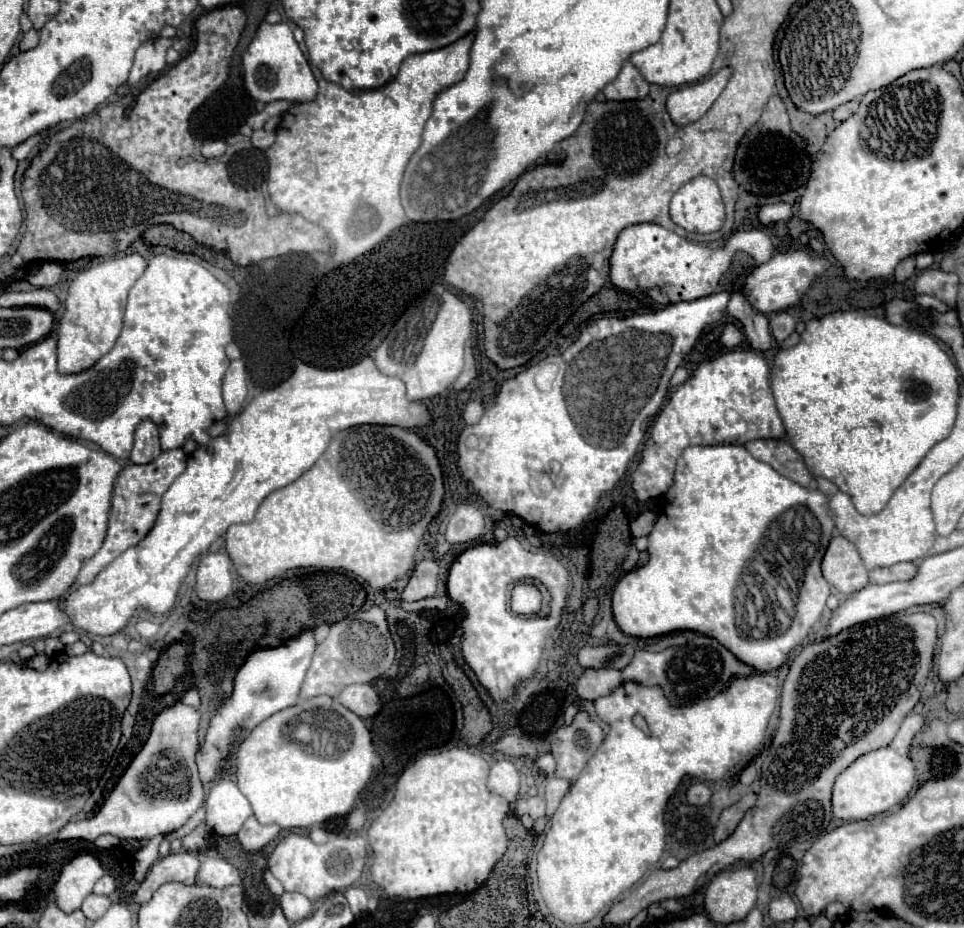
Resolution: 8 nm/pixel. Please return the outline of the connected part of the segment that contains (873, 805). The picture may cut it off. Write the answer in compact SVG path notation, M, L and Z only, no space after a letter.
M891 747L869 751L837 775L833 785L833 815L843 821L875 817L889 811L893 805L899 805L915 785L915 767L907 755L901 755Z

